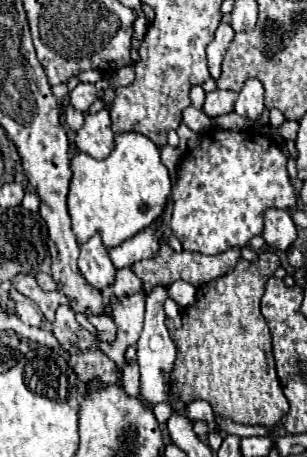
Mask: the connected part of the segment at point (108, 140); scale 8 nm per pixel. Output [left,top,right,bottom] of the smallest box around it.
[74,109,114,159]

